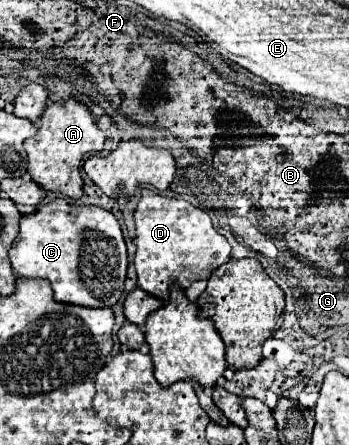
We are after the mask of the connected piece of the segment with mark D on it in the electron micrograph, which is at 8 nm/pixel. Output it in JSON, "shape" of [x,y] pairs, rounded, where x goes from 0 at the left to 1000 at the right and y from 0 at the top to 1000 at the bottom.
{"shape":[[[410,425],[387,474],[387,501],[393,640],[450,672],[479,676],[484,645],[496,636],[536,649],[553,631],[599,627],[616,600],[662,582],[662,551],[610,515],[605,488],[582,470],[564,470],[524,447],[484,447],[438,434],[433,425]]]}

